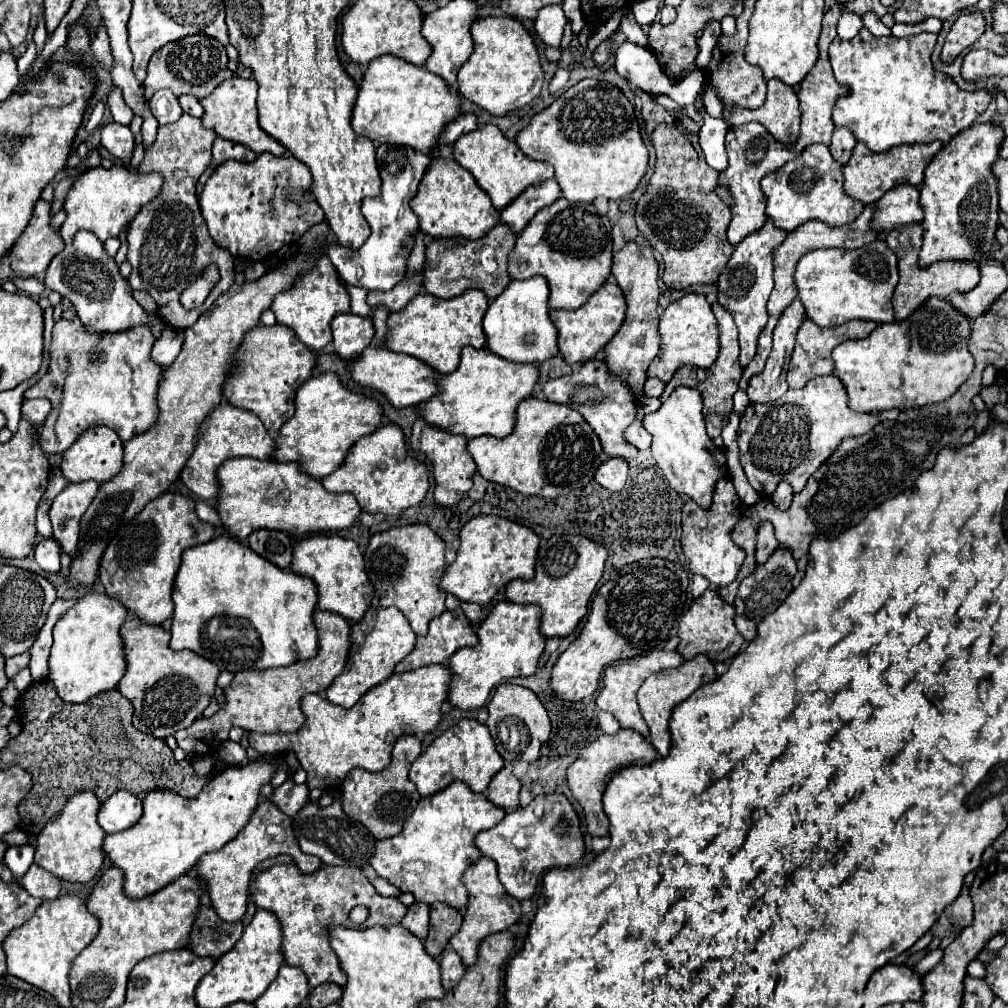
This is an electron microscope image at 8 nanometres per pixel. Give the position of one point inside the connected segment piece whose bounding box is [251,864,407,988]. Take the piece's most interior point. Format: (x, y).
(307, 905)

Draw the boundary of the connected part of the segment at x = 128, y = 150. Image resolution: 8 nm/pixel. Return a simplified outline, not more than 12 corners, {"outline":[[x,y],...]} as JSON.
{"outline":[[111,122],[101,128],[101,144],[129,164],[133,132]]}

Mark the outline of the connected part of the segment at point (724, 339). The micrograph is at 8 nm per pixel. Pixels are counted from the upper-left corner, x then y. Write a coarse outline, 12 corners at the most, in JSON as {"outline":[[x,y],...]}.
{"outline":[[713,302],[719,358],[707,370],[681,366],[671,392],[689,386],[703,396],[707,434],[717,438],[733,410],[739,366],[737,328]]}

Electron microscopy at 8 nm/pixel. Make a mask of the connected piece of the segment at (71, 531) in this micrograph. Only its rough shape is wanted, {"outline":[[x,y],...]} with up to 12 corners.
{"outline":[[101,482],[67,484],[51,504],[53,538],[79,554],[79,524]]}

